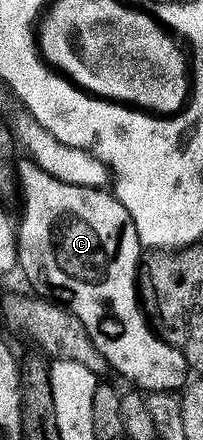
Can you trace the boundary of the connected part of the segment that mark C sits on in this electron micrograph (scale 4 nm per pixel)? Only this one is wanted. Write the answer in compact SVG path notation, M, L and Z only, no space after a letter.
M34 162L18 163L16 168L17 183L19 185L19 201L21 200L21 224L16 225L17 234L17 262L20 271L25 271L25 276L29 279L29 284L34 293L39 297L48 297L50 301L64 306L73 312L74 316L79 318L84 335L87 340L97 347L97 352L122 376L125 380L130 380L130 385L136 386L138 389L144 390L149 394L173 394L178 390L184 389L187 384L185 380L185 372L187 373L187 365L183 354L179 354L179 350L175 350L170 344L166 344L160 335L145 321L145 316L141 313L141 304L137 301L137 263L142 263L143 249L139 242L139 234L135 230L135 222L131 218L131 214L127 210L127 206L123 206L123 202L119 202L116 195L112 191L102 188L88 188L87 186L71 185L70 182L60 181L59 178L52 177L40 168Z

